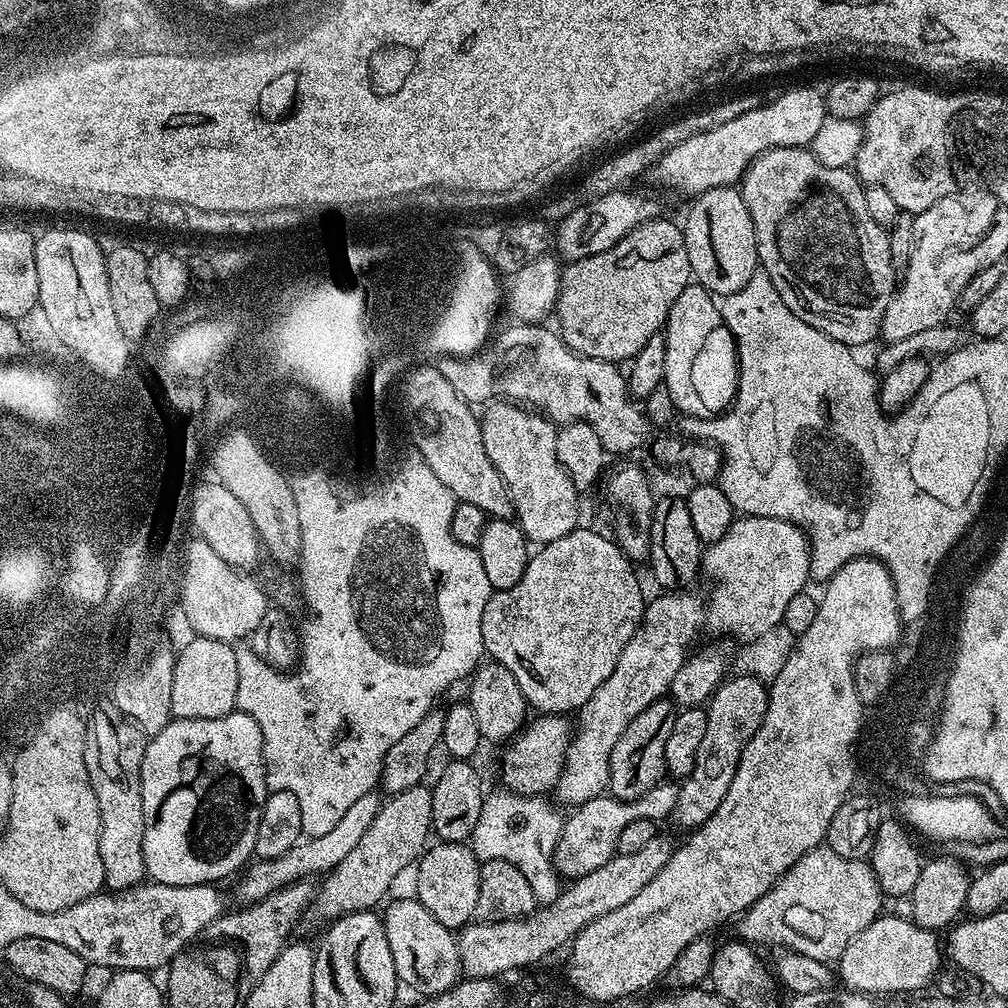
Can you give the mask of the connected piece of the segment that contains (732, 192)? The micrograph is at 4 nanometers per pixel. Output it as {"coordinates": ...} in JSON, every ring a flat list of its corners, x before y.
{"coordinates":[[739,187,711,188,695,197,691,204,688,217,682,220,682,231,693,277,720,298,742,290,758,271,758,261,754,222]]}

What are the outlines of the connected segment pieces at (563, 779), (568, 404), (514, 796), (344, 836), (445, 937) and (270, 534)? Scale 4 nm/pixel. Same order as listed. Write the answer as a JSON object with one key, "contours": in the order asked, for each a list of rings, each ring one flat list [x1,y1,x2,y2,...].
{"contours":[[[668,590,664,596,656,596,647,601,644,616,634,630,626,650,618,654,618,666,614,674,594,690,594,694,578,709,580,728,575,729,568,753,564,756,564,769,556,779,554,796,567,806,585,804,590,798,601,795,608,787,608,767,610,754,622,730,646,710,655,700,668,696,670,682,674,674,682,670,684,661,690,655,688,647,692,639,706,624,706,604,692,593,692,590]],[[512,322,509,328,502,329,498,334,496,332,484,347,472,356,446,356,439,361,438,367,449,379,450,385,454,386,454,390,472,406,484,406,497,398,503,398,532,410,542,410,543,415,557,426,573,424,576,420,594,426,594,434,598,434,609,457,634,451,654,431,654,425,642,411,641,405,630,398,625,373,619,372,621,369,610,362,586,358,570,350,570,346,566,346,560,335,551,327,548,329,543,328,544,326,540,322]],[[511,790,503,791,489,791,485,795,480,821,472,831,472,853,481,862,505,860,510,866,518,866,526,882,530,882,530,890,534,890,537,905,554,902,562,891,562,877,556,870,554,857,565,817,550,808,544,796,527,797]],[[375,791,362,794,362,798,358,798,358,802,352,803,350,810,346,810,346,814,342,814,338,826,334,826,334,830,330,830,330,834,305,839,303,842,295,844,286,854,282,854,273,860,260,860,253,863,239,877,239,879,241,878,240,896,245,900,242,900,243,903,248,906,256,904,262,898,266,898,280,888,286,887,287,884,295,884,298,880,308,880,313,878,312,876,318,875,317,877,319,877,321,874,331,872,342,862,342,858,361,841,362,834,365,834,370,824,374,822,374,818,382,805,381,798,379,799,376,795]],[[409,898,409,900,394,901,385,912,382,912,382,919,390,954,394,954,396,979,401,985,409,984,410,987,425,992,423,995,429,998,450,991,461,981,460,955,453,929,442,926,442,922,438,922,438,918,434,918,434,914,430,914,430,910,426,910,426,906,422,906,419,900]],[[246,431,241,435,219,438,217,444,216,453,212,456,215,479,224,484,249,511,259,536,259,543,265,549,268,547,271,559,288,560,296,553,297,521,296,507,284,480,264,463,263,456,257,451,257,444,252,444]]]}

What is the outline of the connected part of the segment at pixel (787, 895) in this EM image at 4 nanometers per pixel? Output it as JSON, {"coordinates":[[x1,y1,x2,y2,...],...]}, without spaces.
{"coordinates":[[833,848,810,850,758,902,739,917,739,939,749,945,780,944,781,949,825,962,839,961,846,946,881,915,880,884,867,859,842,858]]}

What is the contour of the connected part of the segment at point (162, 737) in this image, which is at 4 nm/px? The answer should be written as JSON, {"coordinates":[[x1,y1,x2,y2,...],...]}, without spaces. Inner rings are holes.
{"coordinates":[[237,710,222,718,173,718,148,741,140,767,140,785,144,811,144,871,155,883,215,885,223,876,239,873,253,859,254,838,270,789,264,773,262,730,258,730,258,722,245,712]]}

